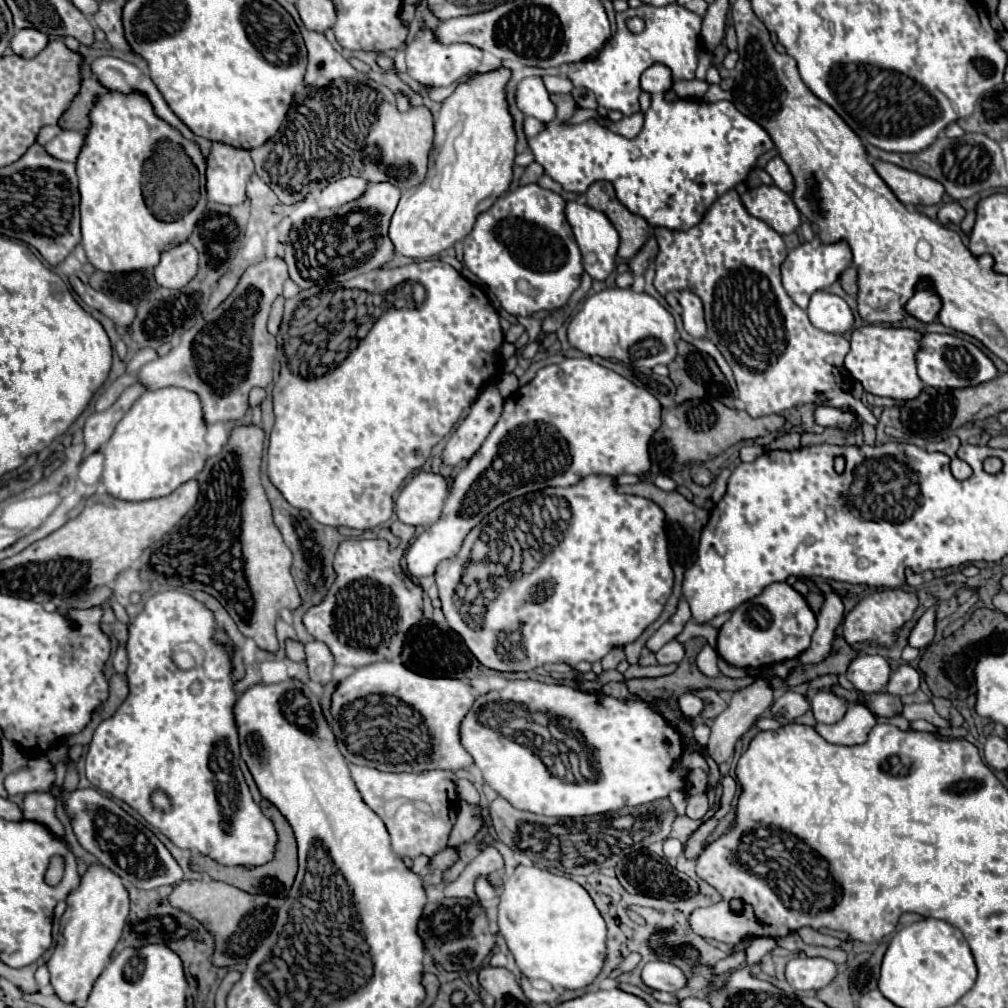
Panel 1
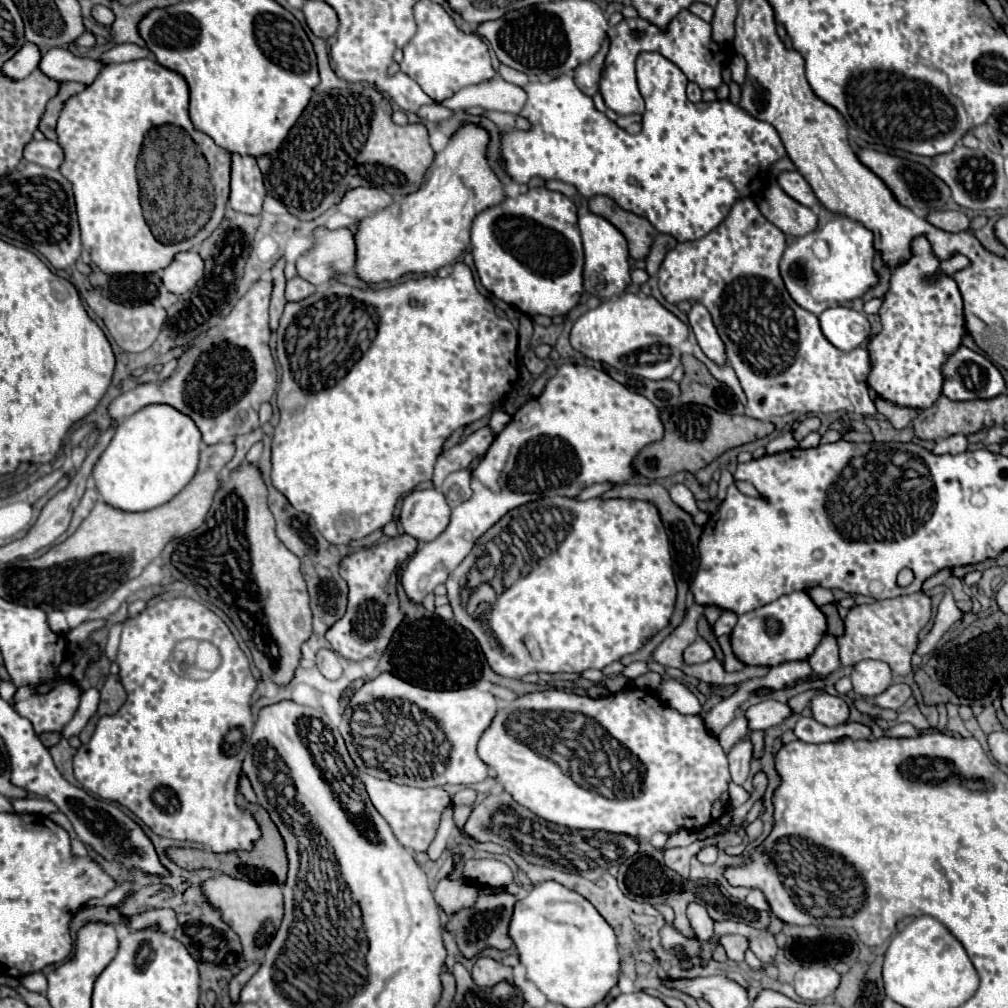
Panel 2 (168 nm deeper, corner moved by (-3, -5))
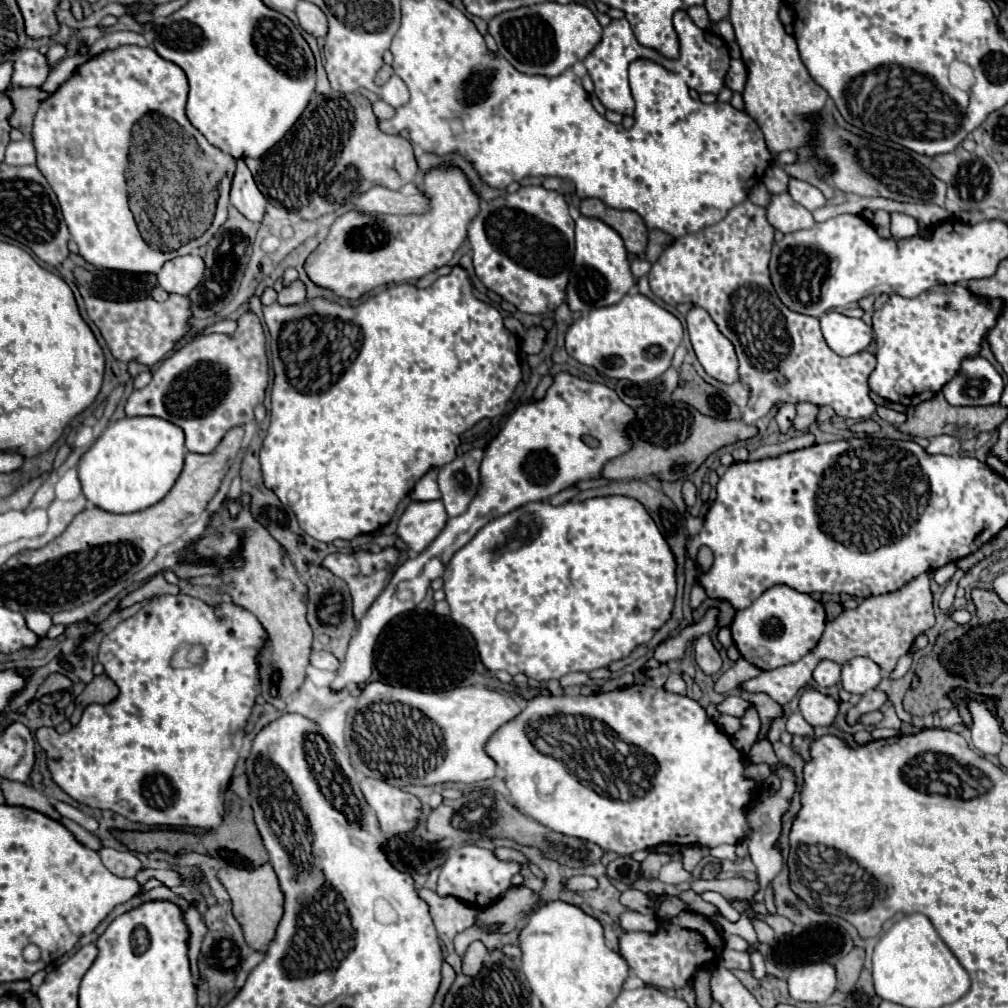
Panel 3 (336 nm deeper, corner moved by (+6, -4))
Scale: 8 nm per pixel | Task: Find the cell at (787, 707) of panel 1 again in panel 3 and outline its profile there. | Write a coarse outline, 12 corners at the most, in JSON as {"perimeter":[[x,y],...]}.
{"perimeter":[[726,697],[716,705],[722,715],[742,717],[752,703],[742,697]]}

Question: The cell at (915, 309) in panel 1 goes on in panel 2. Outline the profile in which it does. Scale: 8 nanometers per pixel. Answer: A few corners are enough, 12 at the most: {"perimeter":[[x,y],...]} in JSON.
{"perimeter":[[925,238],[897,266],[869,340],[869,386],[929,408],[965,332]]}

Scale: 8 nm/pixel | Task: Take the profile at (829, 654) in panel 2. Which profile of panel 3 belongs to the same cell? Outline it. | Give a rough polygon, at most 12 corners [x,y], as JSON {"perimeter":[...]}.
{"perimeter":[[820,661],[814,681],[820,687],[832,687],[840,681],[840,665]]}

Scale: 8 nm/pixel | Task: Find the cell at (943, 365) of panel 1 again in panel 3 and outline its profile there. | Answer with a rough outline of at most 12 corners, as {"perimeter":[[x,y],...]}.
{"perimeter":[[984,357],[962,363],[942,393],[950,405],[1000,403],[1004,381]]}

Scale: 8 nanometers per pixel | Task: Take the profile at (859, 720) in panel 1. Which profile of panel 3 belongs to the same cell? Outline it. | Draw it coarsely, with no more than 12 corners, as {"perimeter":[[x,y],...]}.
{"perimeter":[[800,713],[786,719],[792,735],[812,735],[812,727]]}

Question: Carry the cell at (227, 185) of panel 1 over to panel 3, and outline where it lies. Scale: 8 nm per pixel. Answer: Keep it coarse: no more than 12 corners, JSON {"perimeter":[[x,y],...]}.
{"perimeter":[[240,159],[230,203],[250,221],[260,223],[266,199]]}

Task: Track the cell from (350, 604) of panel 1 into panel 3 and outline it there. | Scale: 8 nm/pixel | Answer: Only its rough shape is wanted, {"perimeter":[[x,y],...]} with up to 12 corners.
{"perimeter":[[398,549],[332,553],[322,567],[348,583],[356,621],[384,589]]}

